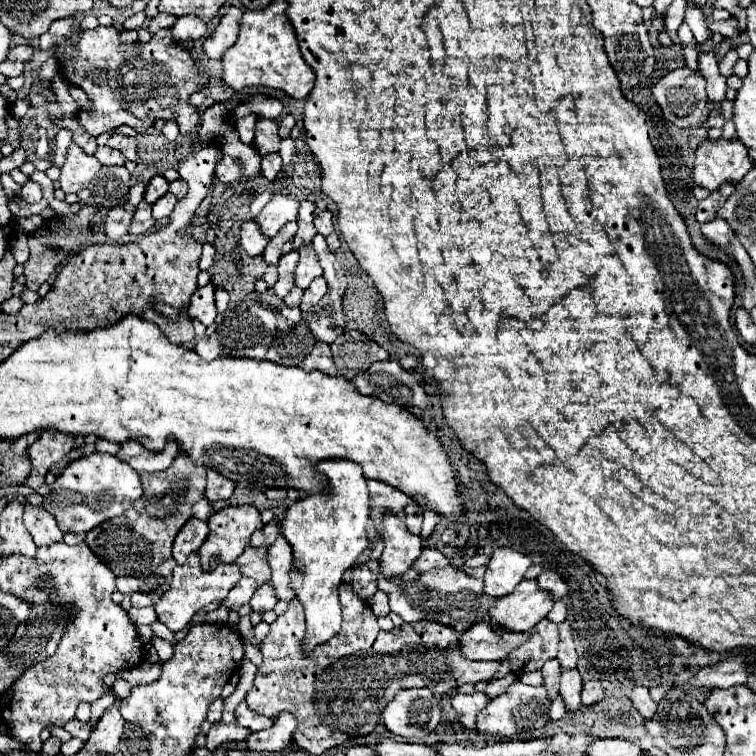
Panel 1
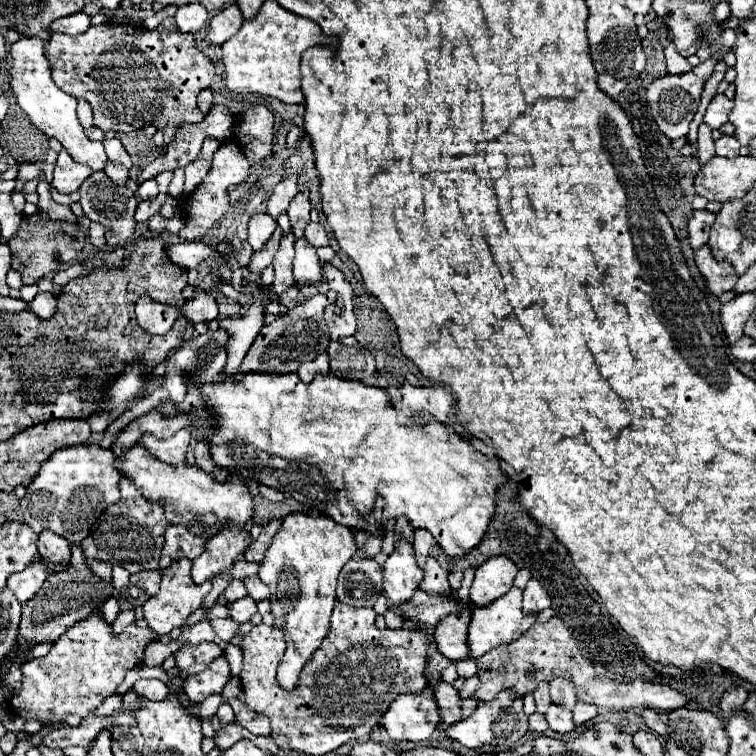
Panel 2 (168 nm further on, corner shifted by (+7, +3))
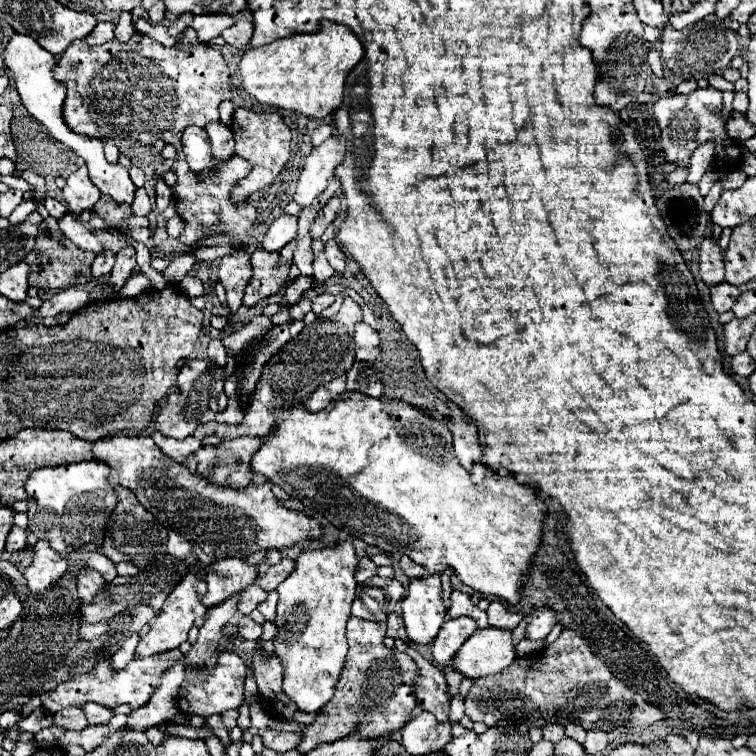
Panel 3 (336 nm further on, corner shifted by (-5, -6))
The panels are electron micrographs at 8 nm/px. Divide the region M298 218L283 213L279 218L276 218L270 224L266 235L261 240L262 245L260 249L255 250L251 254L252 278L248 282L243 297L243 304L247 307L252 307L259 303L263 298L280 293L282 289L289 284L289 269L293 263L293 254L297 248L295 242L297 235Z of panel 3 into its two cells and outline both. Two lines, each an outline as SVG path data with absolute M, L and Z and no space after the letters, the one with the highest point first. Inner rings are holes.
M283 213L270 224L261 240L261 248L267 252L276 252L296 239L298 218Z
M292 240L276 252L267 252L260 248L251 254L252 278L245 288L245 306L252 307L267 296L280 293L289 284L288 273L296 248L297 242Z

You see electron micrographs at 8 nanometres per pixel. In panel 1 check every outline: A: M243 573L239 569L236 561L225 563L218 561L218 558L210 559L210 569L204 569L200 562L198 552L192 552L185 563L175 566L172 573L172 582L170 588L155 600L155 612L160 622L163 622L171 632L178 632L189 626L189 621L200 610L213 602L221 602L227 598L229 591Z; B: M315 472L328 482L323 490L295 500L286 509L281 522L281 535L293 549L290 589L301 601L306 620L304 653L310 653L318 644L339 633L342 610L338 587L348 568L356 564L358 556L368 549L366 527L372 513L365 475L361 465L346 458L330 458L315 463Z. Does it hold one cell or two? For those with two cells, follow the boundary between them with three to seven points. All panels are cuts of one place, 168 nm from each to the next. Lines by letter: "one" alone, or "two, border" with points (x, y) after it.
A: one
B: one

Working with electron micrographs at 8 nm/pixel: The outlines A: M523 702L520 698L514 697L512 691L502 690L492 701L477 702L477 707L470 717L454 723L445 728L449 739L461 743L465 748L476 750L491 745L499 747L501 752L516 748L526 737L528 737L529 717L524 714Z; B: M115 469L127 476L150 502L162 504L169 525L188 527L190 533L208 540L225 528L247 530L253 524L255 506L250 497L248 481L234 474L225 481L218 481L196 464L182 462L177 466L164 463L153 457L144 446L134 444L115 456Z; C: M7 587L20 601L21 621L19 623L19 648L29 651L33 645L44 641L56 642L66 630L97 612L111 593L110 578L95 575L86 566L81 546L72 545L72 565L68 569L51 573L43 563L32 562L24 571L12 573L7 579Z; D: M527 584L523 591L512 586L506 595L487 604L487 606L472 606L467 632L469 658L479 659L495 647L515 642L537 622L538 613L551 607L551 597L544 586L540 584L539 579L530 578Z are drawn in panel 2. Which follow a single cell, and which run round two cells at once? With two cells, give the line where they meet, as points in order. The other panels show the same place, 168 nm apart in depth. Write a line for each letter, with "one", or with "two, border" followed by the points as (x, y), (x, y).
A: one
B: one
C: two, border (51, 573), (35, 594), (22, 605)
D: two, border (523, 591), (522, 610), (525, 613), (533, 612), (536, 614)

